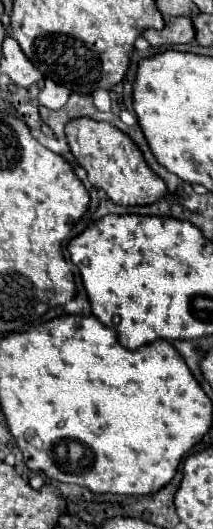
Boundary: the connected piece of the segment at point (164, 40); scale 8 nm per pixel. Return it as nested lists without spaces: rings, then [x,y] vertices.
[[[171,17],[171,19],[167,19],[167,23],[161,31],[147,29],[147,33],[143,37],[153,47],[181,45],[181,43],[195,41],[195,27],[193,27],[193,21],[187,19],[187,17]]]

